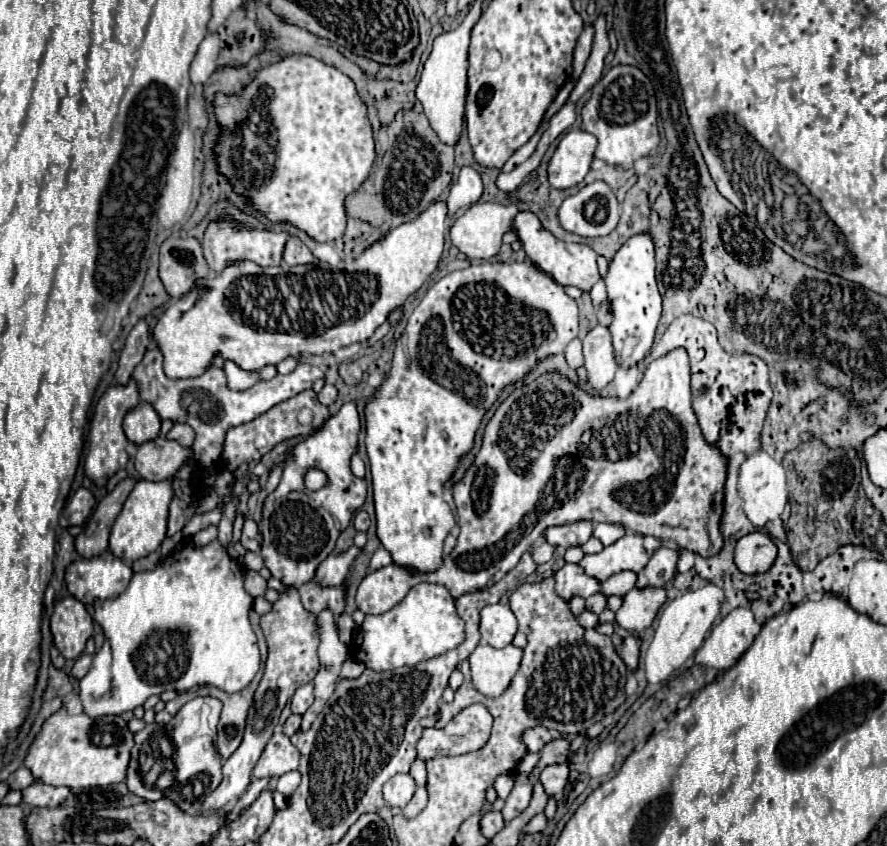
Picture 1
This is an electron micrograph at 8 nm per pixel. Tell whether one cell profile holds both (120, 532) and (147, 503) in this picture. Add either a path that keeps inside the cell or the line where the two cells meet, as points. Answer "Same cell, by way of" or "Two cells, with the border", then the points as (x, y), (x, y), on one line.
Same cell, by way of (120, 529), (137, 525)

